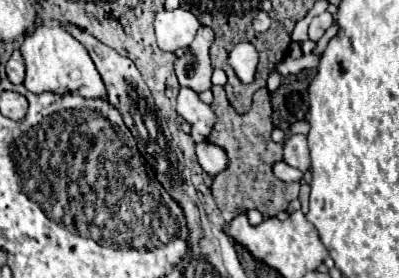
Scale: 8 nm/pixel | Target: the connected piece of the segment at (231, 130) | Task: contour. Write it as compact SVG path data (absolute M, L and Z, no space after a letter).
M213 86L213 104L211 104L217 122L211 130L211 142L221 146L229 156L229 166L223 170L223 174L217 174L213 178L213 198L217 206L225 212L235 212L237 208L247 210L255 208L263 214L263 218L273 218L279 212L287 208L291 200L299 196L299 184L285 184L273 174L273 164L281 162L283 158L283 146L275 144L271 140L273 122L271 122L271 102L269 102L269 90L261 88L255 92L253 106L247 114L237 114L235 108L229 104L225 88Z

